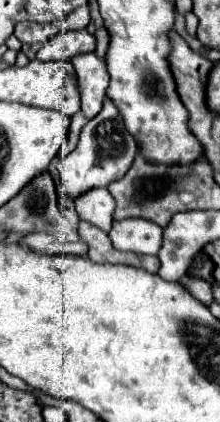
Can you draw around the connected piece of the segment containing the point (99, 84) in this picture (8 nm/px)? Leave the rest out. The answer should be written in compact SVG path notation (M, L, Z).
M95 53L77 55L73 59L73 67L77 73L77 89L81 95L81 113L85 115L85 119L93 119L101 111L105 89L109 85L107 67Z

